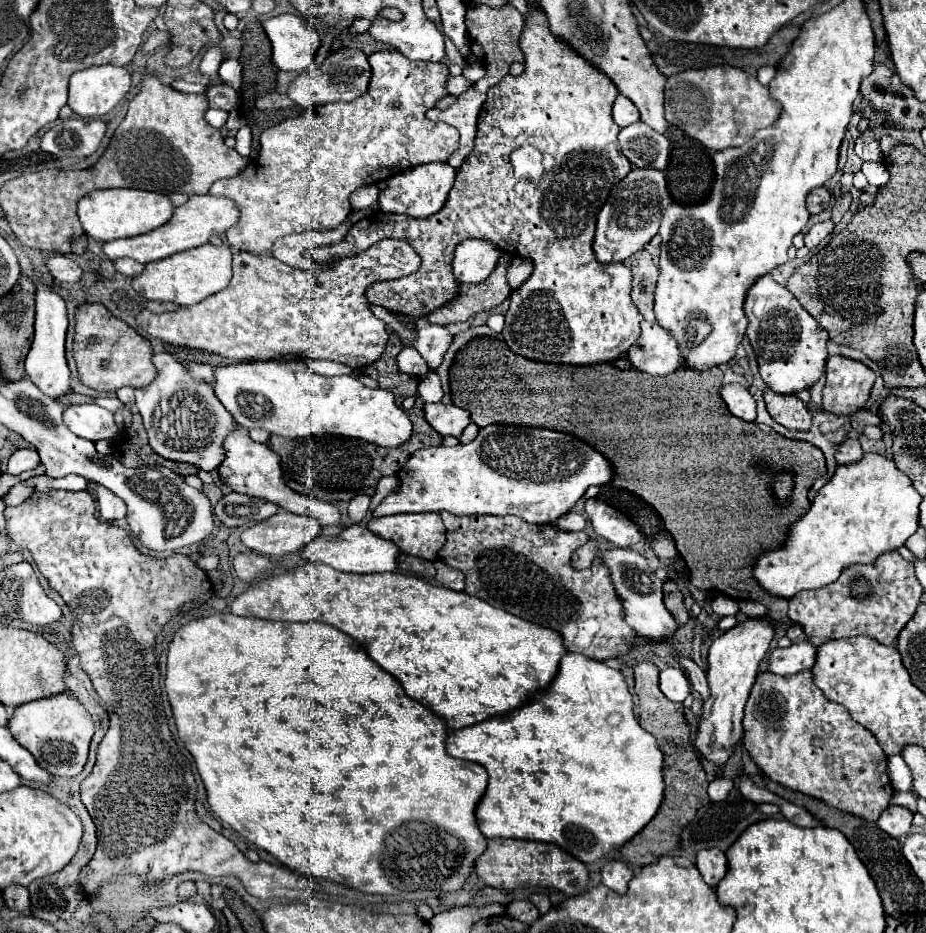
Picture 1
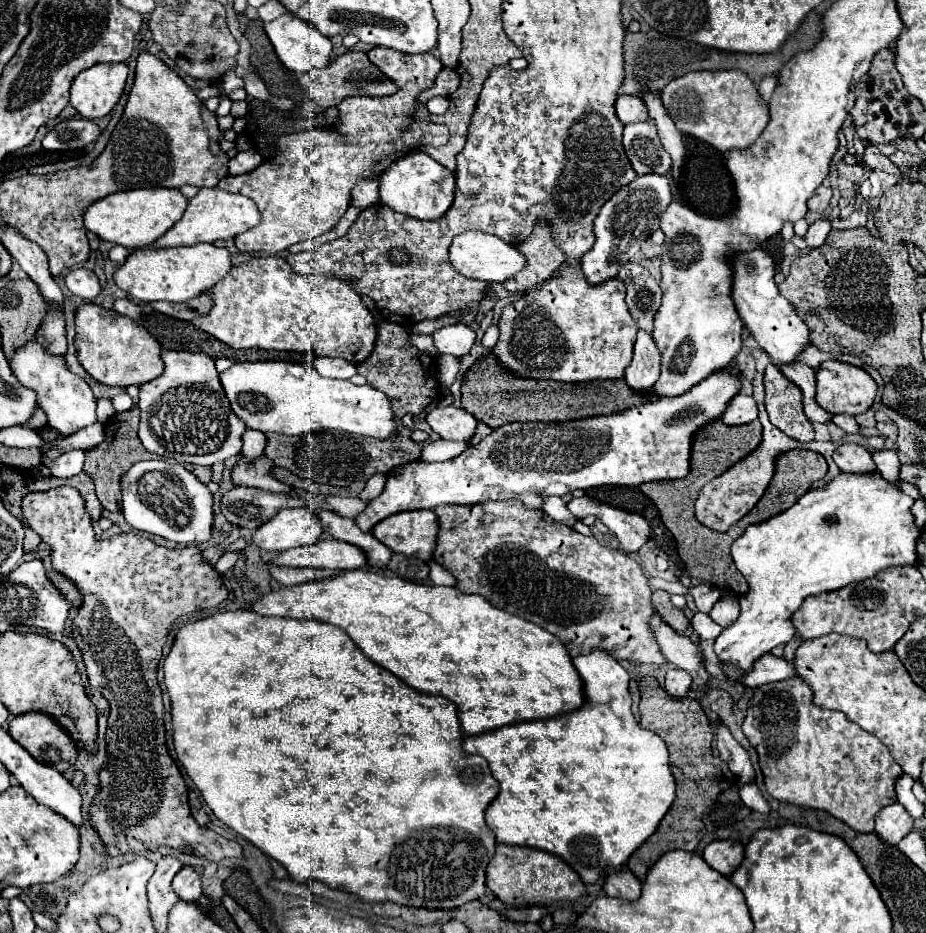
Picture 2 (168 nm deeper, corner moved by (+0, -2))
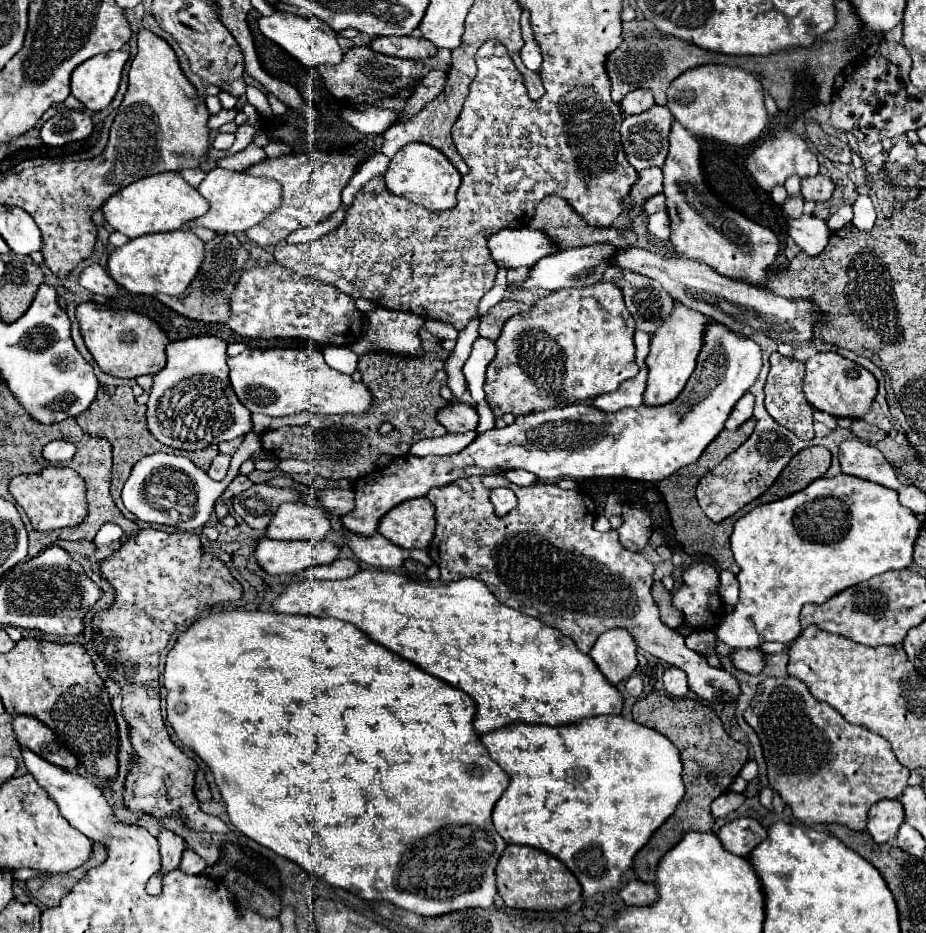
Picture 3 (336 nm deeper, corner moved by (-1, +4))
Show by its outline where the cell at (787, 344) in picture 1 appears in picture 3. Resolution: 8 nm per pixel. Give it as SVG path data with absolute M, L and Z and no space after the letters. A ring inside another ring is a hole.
M674 120L670 128L670 150L662 170L664 196L672 222L670 240L674 250L692 260L708 264L726 278L742 280L752 286L766 286L766 272L774 264L780 250L776 234L770 228L740 216L736 210L726 208L710 194L700 170L700 146L678 120Z

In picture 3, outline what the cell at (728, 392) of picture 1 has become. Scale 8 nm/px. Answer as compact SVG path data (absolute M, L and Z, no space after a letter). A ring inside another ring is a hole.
M746 392L746 394L736 402L736 406L734 406L730 418L726 420L726 430L738 428L742 422L746 422L746 420L752 416L752 412L754 412L754 394Z

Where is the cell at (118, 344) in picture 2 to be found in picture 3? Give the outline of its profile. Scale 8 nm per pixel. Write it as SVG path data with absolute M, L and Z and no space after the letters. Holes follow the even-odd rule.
M86 302L76 308L82 338L102 372L116 378L136 378L156 374L166 366L168 336L144 314L130 310L110 310L96 302Z

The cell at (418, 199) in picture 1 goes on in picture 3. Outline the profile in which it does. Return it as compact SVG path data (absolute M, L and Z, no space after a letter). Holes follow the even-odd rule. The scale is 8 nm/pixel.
M406 144L392 158L386 174L386 188L418 206L424 206L432 212L450 210L456 206L456 192L460 188L460 172L450 164L450 160L428 144Z

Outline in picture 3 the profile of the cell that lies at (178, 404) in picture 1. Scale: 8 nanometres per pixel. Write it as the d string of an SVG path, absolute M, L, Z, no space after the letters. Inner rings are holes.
M196 336L170 342L168 364L154 376L148 398L148 430L164 446L178 450L202 450L210 444L242 438L250 432L250 410L240 404L228 380L226 342L214 336Z

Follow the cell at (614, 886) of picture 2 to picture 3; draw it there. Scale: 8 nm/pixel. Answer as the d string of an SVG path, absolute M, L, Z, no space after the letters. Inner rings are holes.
M628 880L622 888L620 888L620 898L624 900L626 906L646 906L650 902L654 902L656 898L656 886L654 884L646 884L642 880Z

